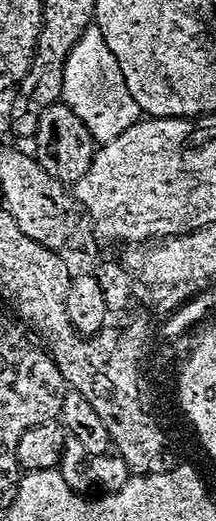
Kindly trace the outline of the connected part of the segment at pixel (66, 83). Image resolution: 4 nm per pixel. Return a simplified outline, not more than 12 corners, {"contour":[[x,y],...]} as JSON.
{"contour":[[92,24],[73,44],[61,99],[96,143],[140,121],[117,56]]}

